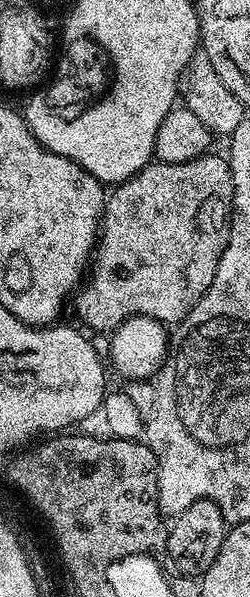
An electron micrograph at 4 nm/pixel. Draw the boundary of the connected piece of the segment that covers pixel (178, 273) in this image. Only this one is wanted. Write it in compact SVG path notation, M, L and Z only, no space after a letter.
M208 153L180 163L152 161L108 194L89 274L73 299L79 310L78 322L84 328L110 333L129 317L138 315L153 317L164 325L174 325L201 301L209 285L213 285L213 273L217 273L217 261L221 261L221 253L225 253L231 228L231 170L227 159L222 154L215 154Z

